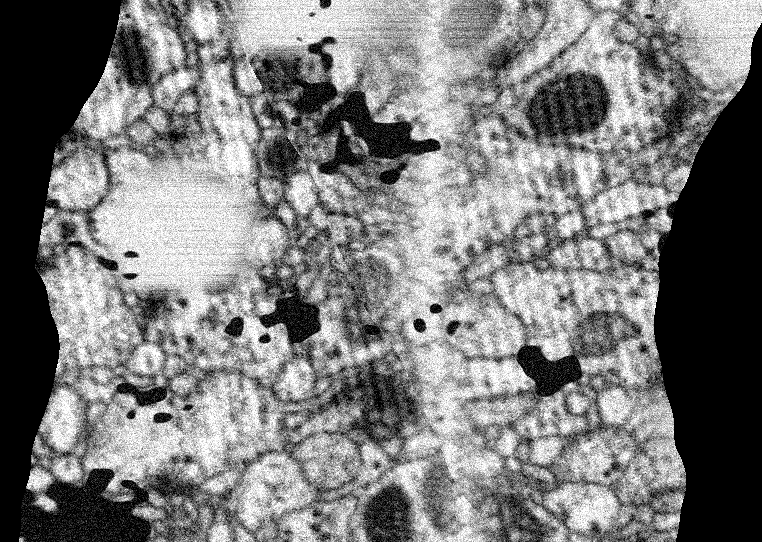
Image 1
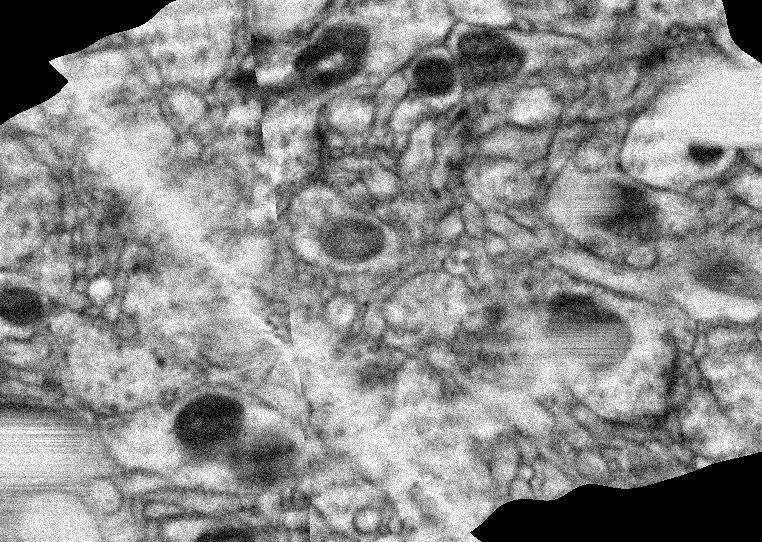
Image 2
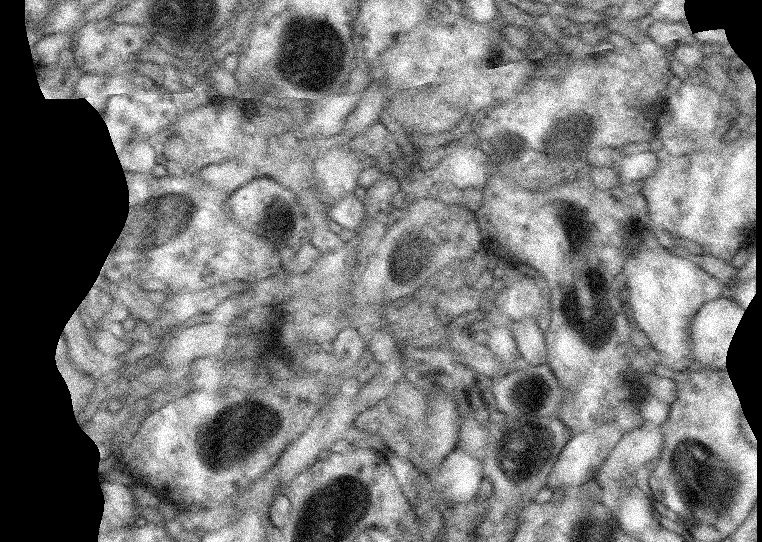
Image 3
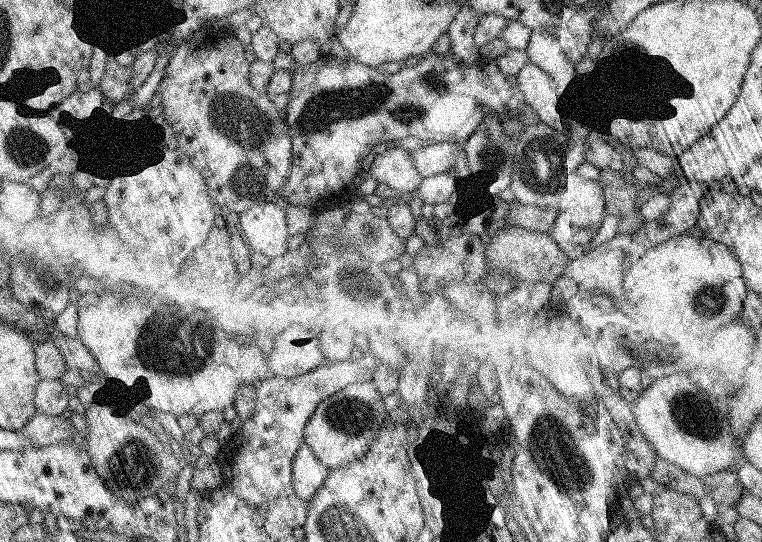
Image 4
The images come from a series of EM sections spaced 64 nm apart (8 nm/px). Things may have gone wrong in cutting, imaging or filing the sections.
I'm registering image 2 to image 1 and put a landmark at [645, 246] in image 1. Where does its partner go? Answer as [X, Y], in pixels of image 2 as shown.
[515, 472]

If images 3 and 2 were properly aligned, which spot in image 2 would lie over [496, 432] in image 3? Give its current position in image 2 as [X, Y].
[483, 92]

